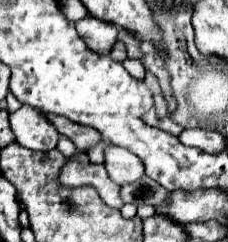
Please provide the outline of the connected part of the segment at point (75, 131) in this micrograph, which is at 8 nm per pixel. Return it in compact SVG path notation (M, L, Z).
M45 114L45 118L57 128L59 134L67 136L81 152L87 152L87 148L91 148L93 144L97 144L101 140L99 132L95 132L89 126L81 126L81 124L75 124L71 120L65 120L63 116L53 116L53 114Z

